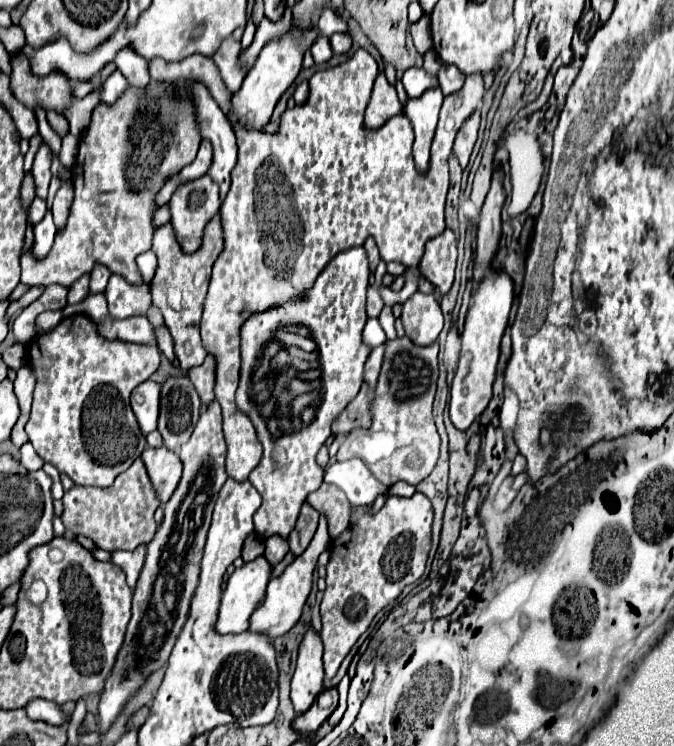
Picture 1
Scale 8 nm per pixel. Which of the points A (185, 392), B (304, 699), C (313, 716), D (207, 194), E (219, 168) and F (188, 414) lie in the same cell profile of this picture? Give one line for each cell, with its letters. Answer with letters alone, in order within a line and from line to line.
A F
B
C
D
E

